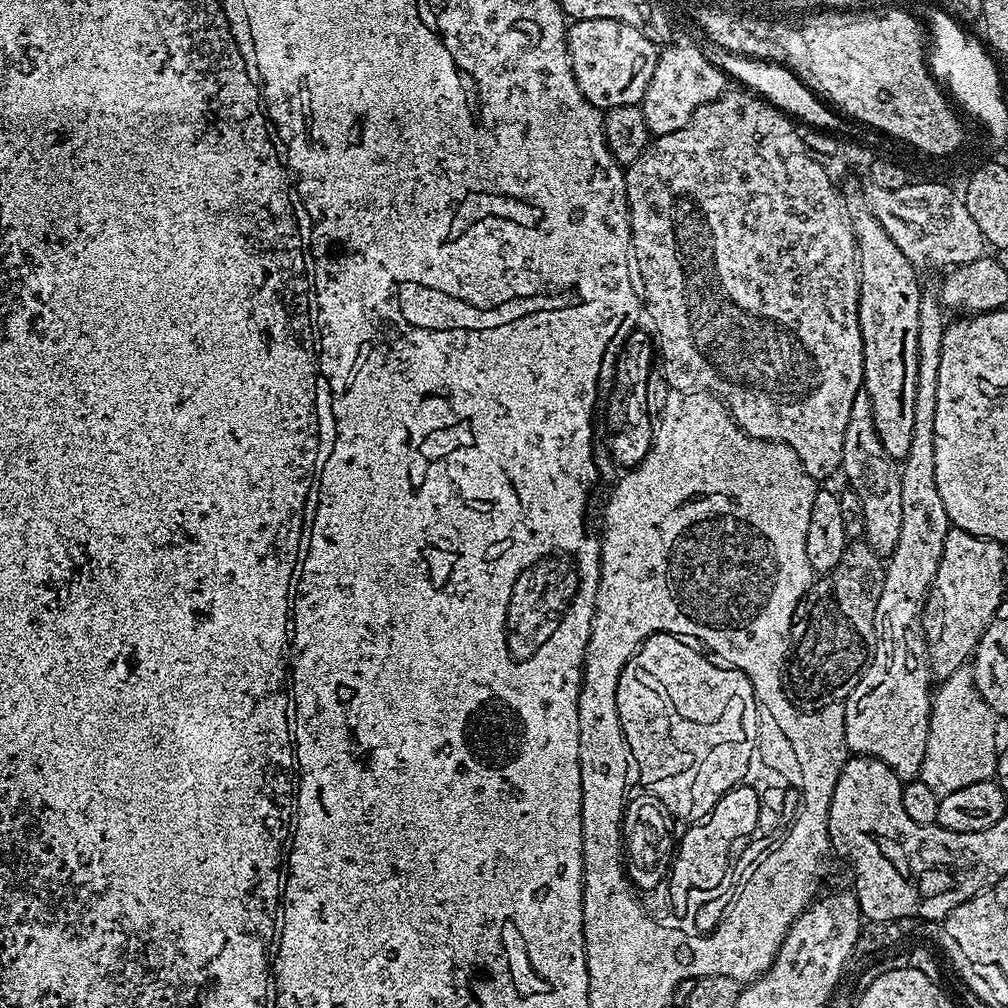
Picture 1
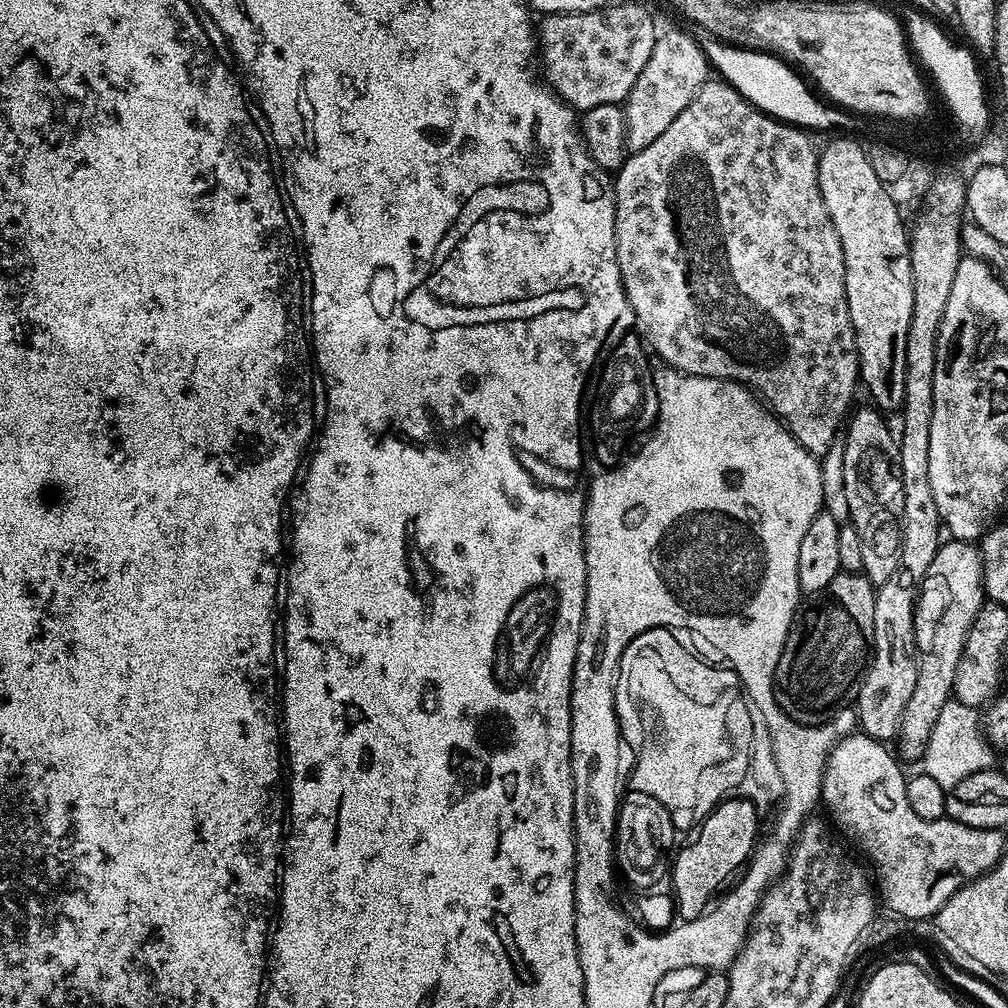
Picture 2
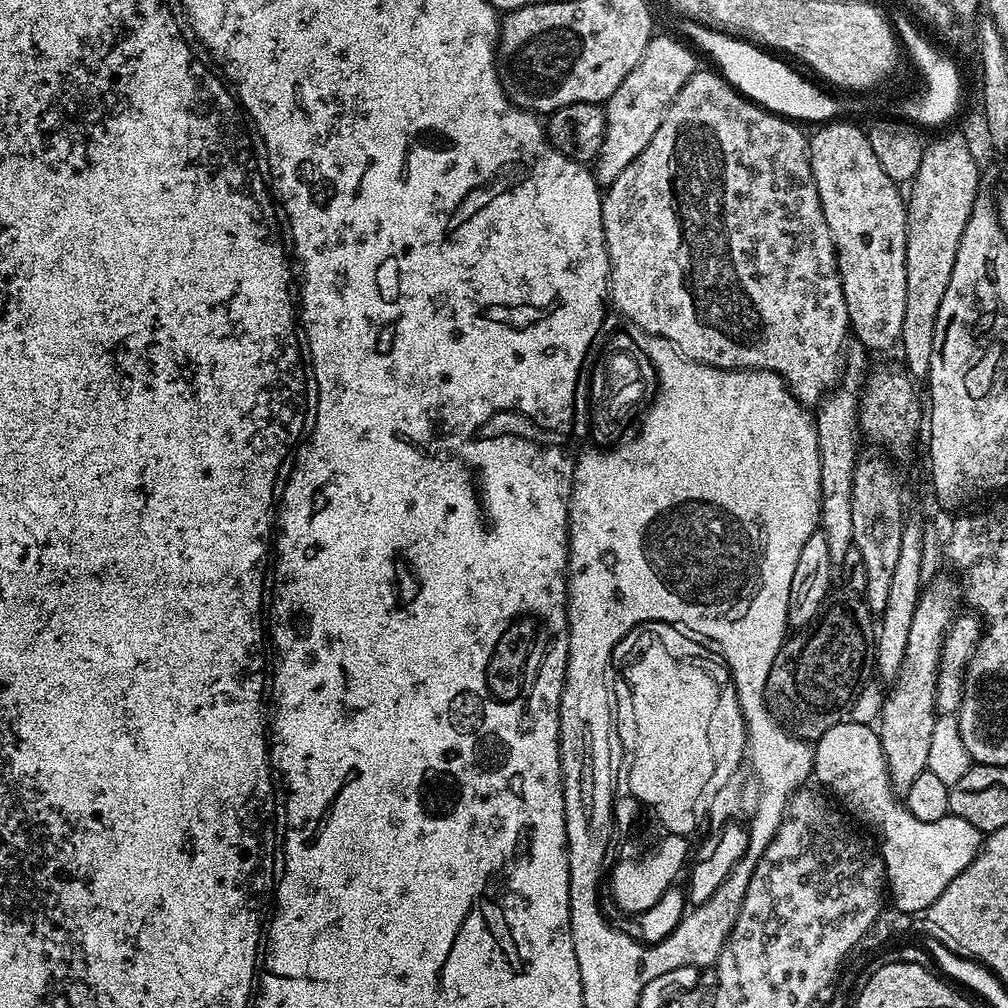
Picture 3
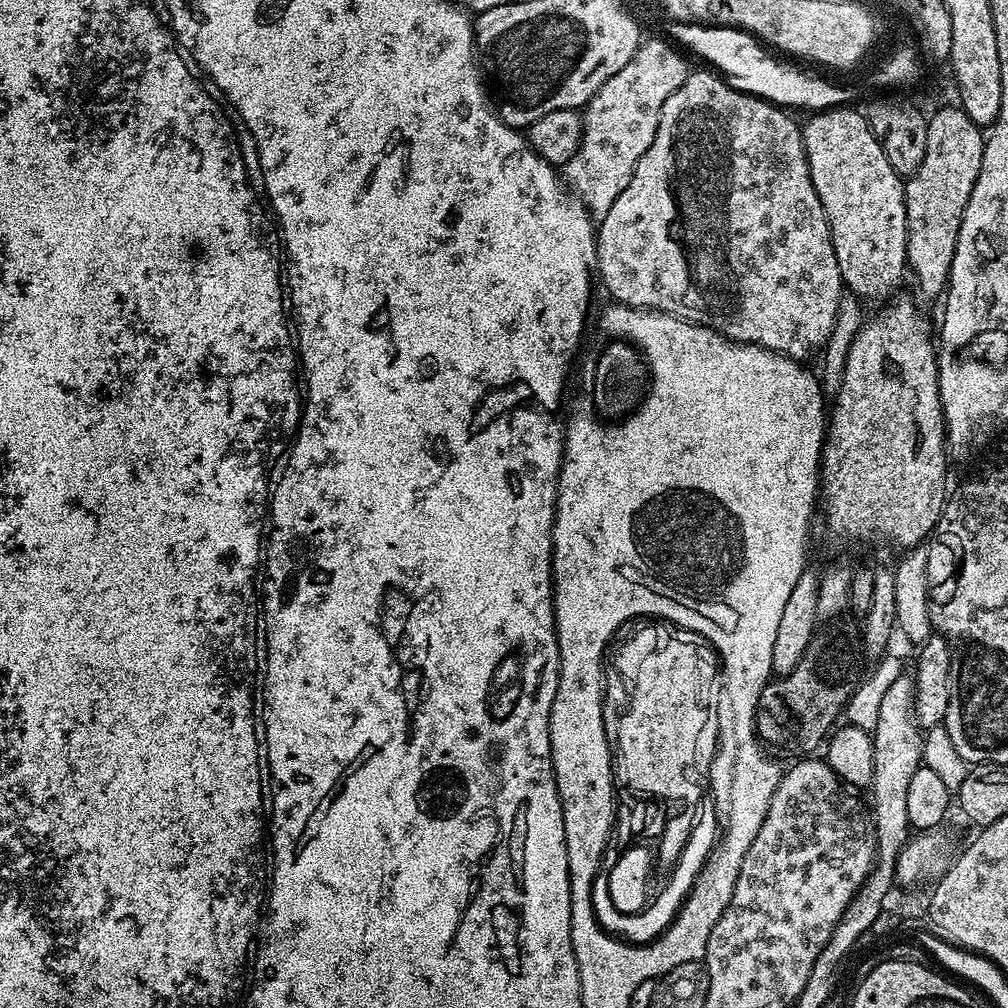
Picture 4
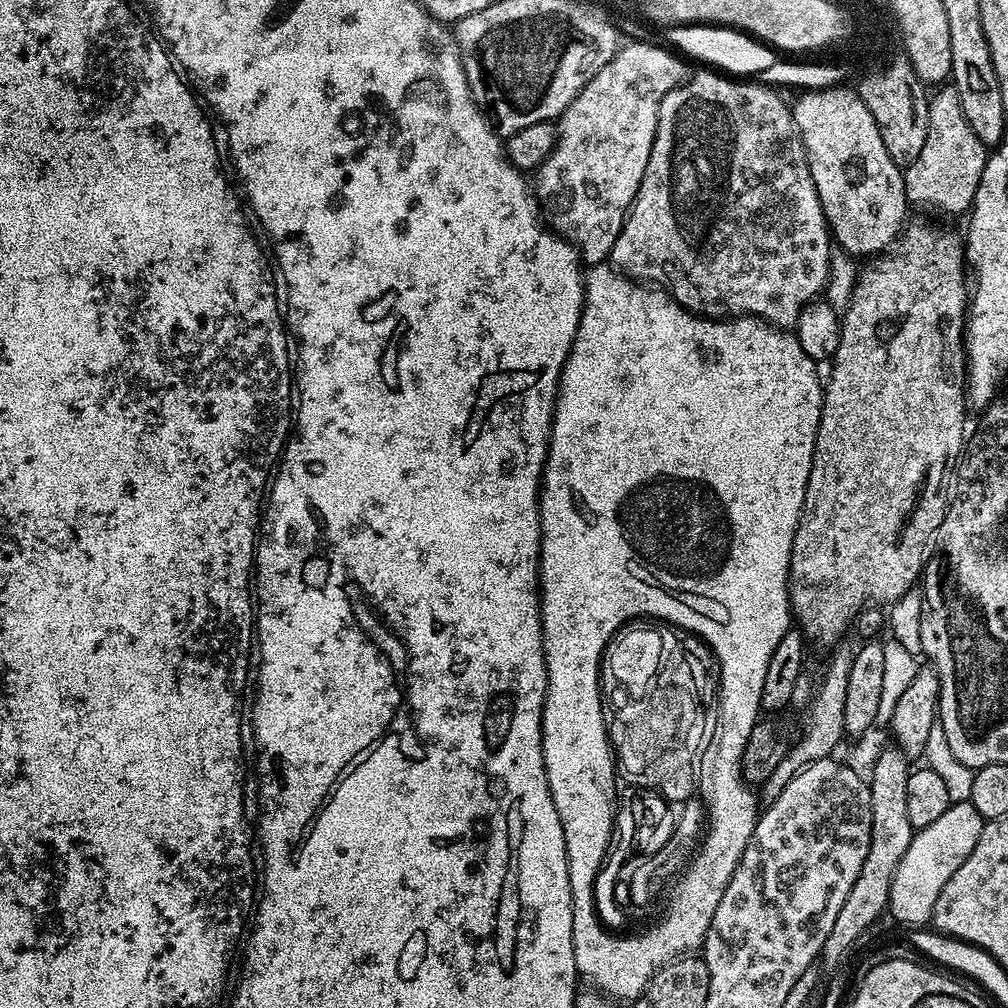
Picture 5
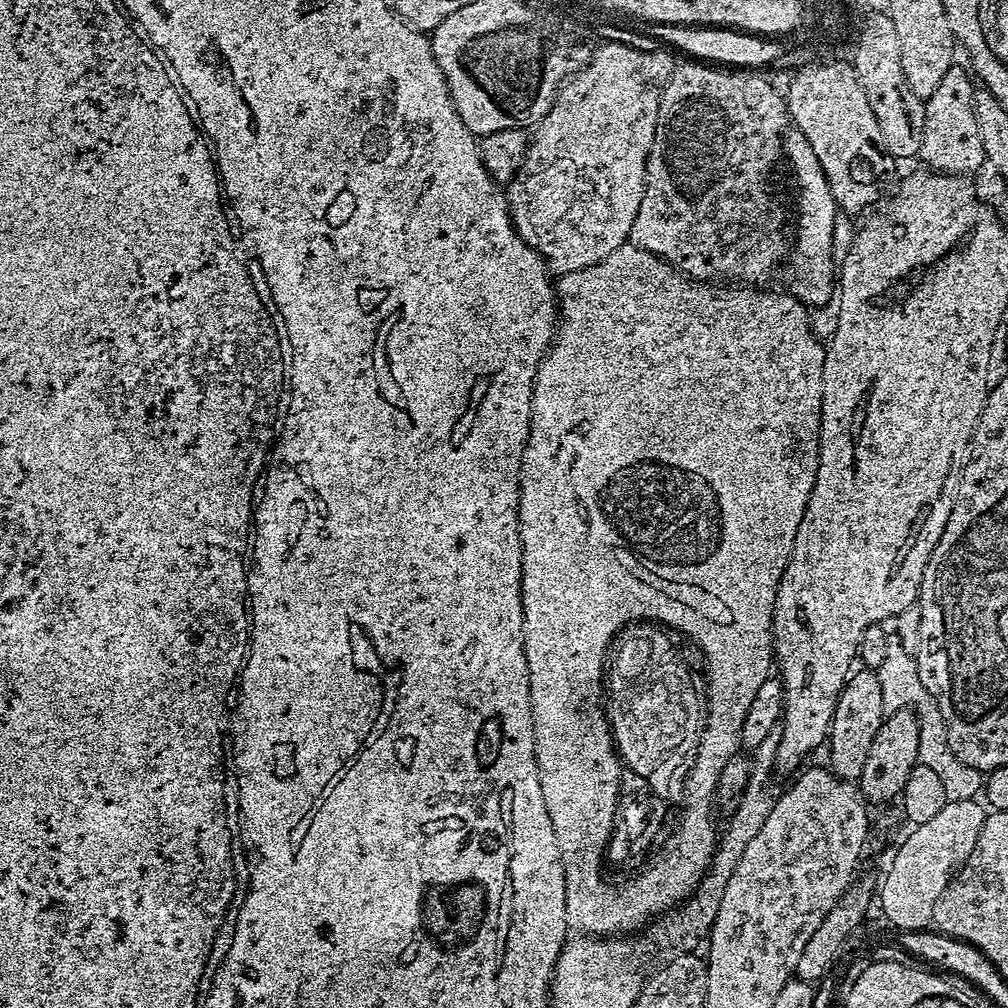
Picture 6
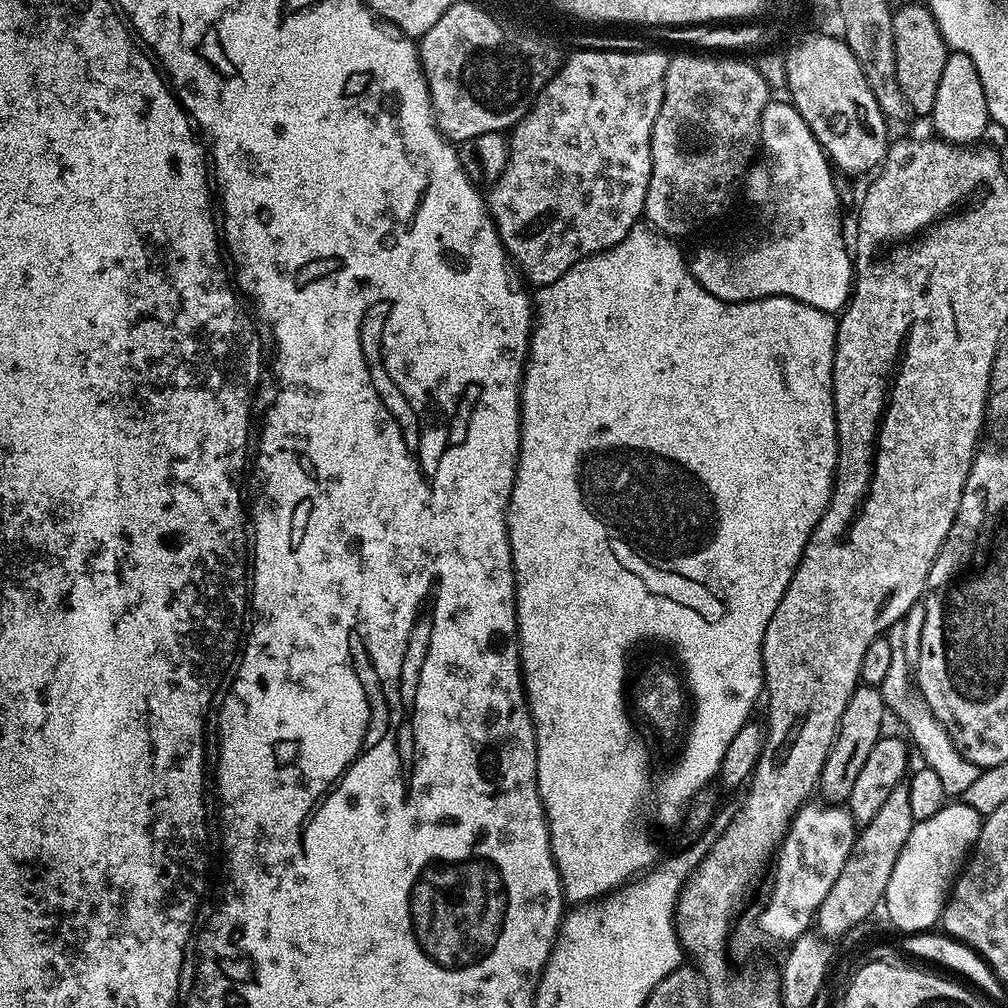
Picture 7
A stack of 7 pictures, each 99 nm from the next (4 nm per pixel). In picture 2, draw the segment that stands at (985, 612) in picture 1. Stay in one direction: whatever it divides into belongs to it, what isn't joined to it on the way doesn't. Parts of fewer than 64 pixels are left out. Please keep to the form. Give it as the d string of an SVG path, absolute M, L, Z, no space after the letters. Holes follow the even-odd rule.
M945 539L941 543L938 554L934 554L934 562L930 562L930 570L926 570L926 578L920 584L920 595L916 597L916 613L914 614L914 638L916 639L916 681L914 694L910 694L910 702L906 702L904 713L900 719L898 733L898 756L901 761L923 761L924 751L930 742L930 730L934 730L934 722L945 715L944 707L953 699L952 687L958 674L958 662L964 653L966 638L974 626L974 618L978 610L986 602L984 594L984 559L980 557L979 547L967 540Z

